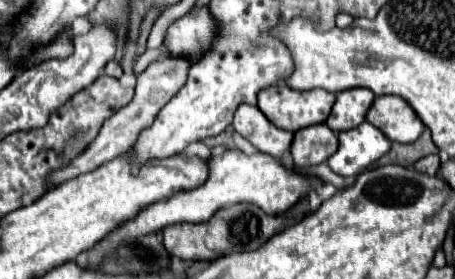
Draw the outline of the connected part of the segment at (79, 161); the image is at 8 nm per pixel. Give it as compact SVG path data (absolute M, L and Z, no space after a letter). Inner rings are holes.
M168 56L168 58L162 58L162 60L156 60L152 62L144 72L138 74L138 84L136 84L136 94L134 94L134 100L130 104L126 104L124 108L120 108L112 118L108 118L98 134L98 138L88 146L88 150L74 158L66 168L62 170L56 170L50 174L50 182L52 184L62 184L74 176L80 176L80 174L86 174L90 172L92 168L98 168L100 164L112 160L114 156L120 156L122 152L130 150L130 146L136 142L138 134L150 126L150 122L154 122L156 114L160 112L160 108L164 104L168 104L168 100L172 96L178 94L178 88L186 84L186 76L188 76L188 70L190 70L190 60L188 58L182 58L182 56Z

